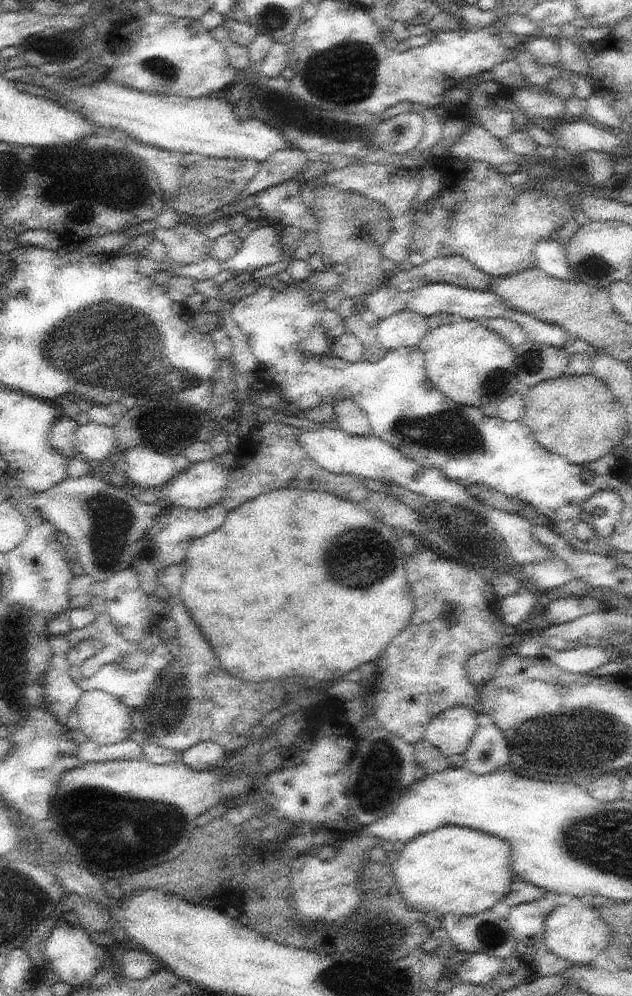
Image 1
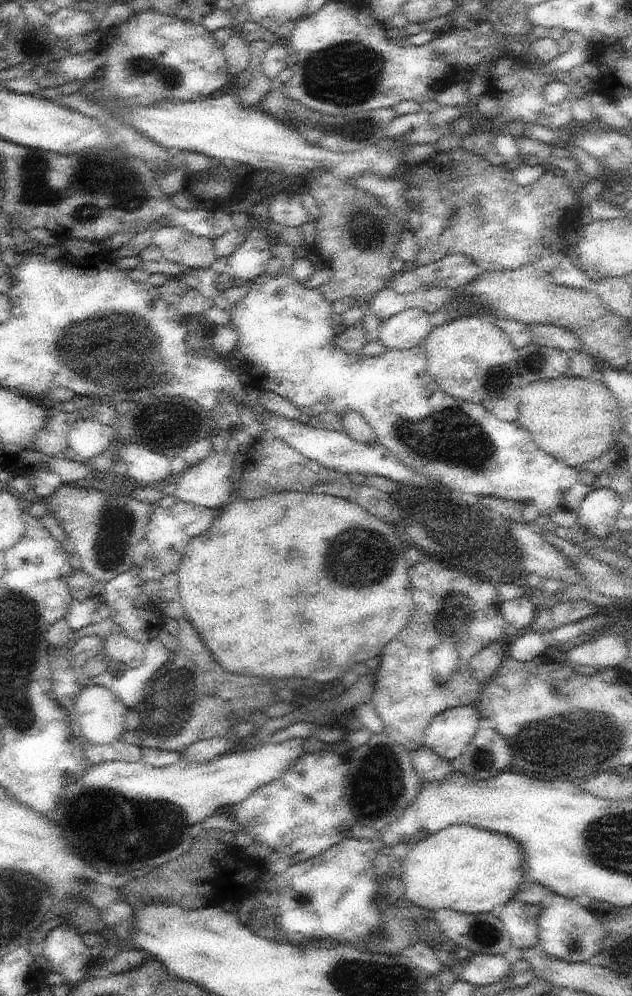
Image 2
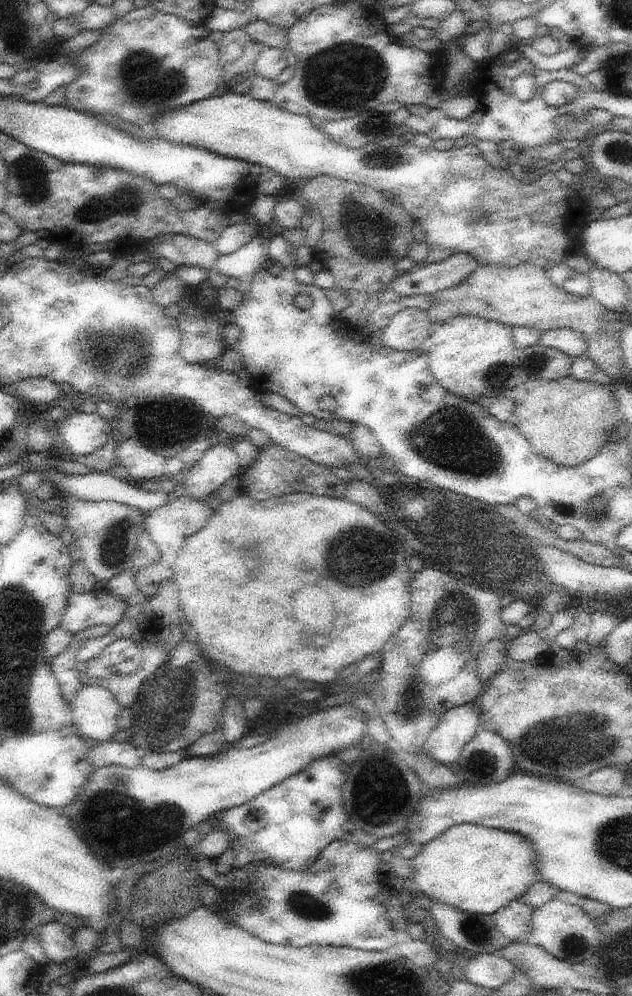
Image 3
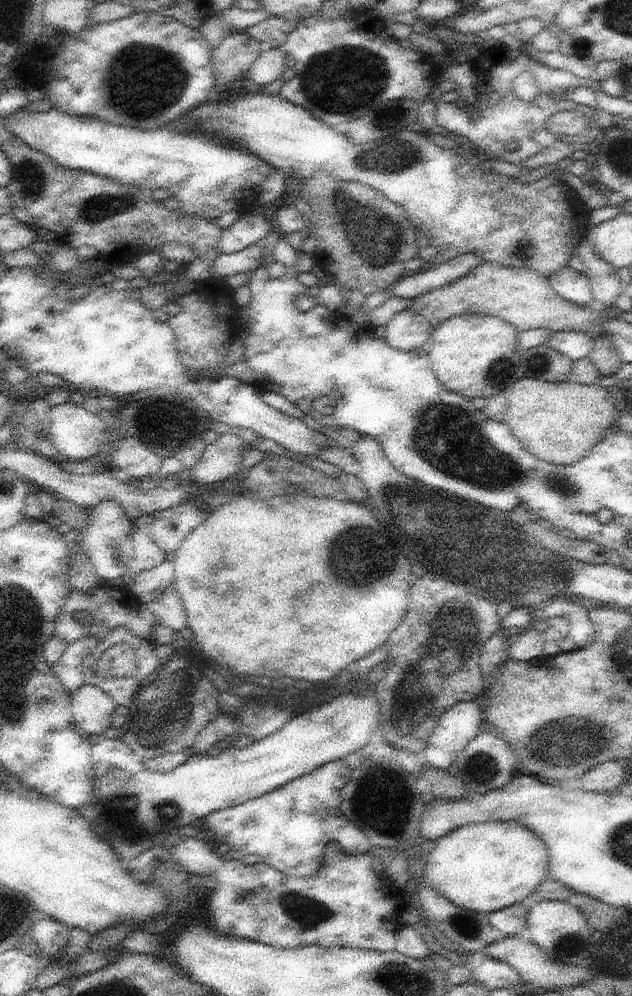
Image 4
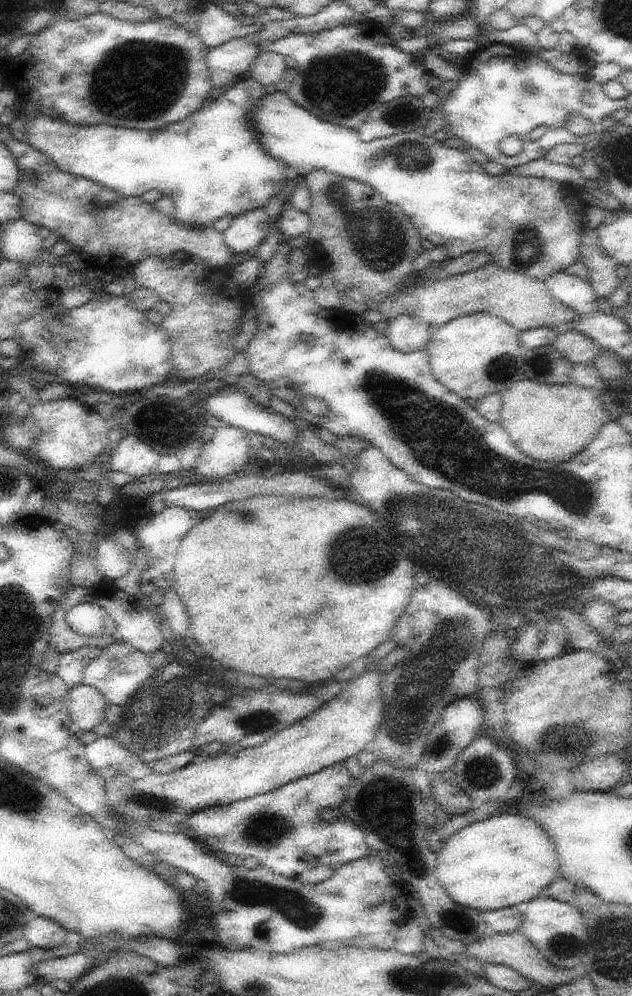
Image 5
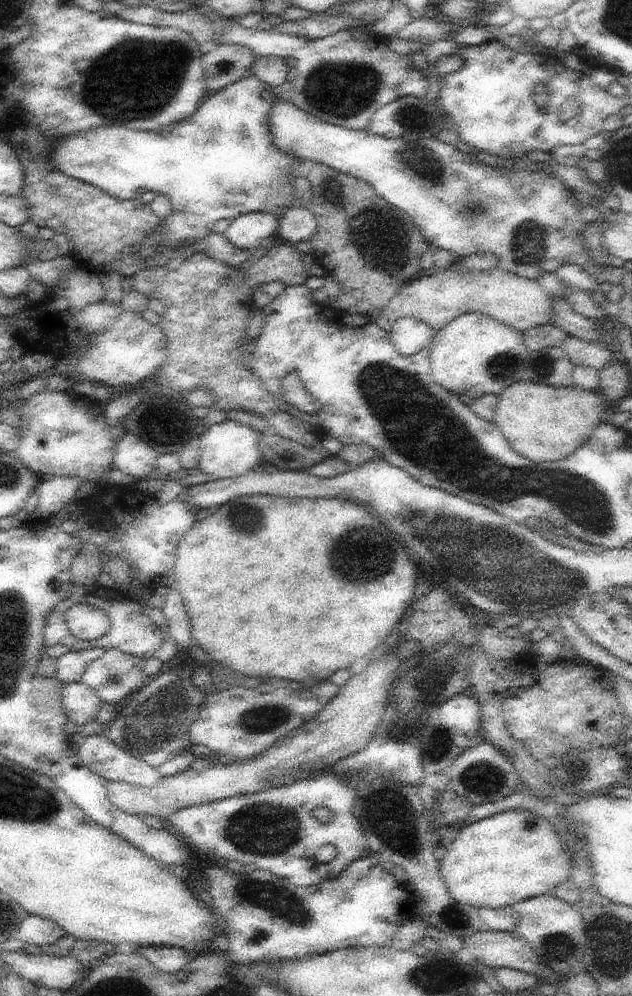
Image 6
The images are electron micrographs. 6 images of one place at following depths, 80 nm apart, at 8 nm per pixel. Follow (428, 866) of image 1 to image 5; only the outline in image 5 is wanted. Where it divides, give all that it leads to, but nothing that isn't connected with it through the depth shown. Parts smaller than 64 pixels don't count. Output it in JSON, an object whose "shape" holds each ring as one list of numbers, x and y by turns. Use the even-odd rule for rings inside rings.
{"shape":[[504,812,497,817,469,824,455,832,437,854,434,872,454,902,482,913,527,904,542,894,556,875,561,875,557,849,548,834,532,817,518,812]]}

